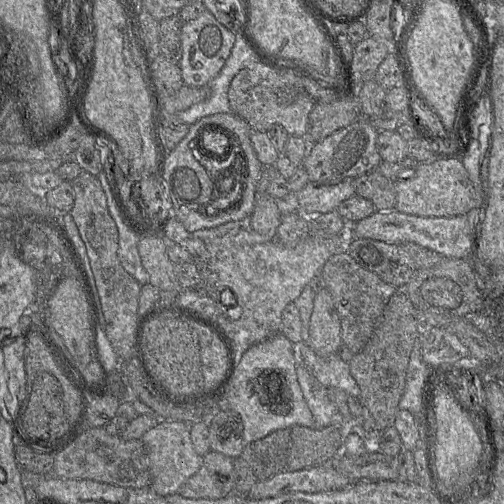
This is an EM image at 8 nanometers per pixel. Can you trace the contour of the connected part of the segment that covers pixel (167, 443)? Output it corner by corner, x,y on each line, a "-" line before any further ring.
160,421
141,438
148,456
150,488
160,496
176,494
202,466
203,457
194,450
190,425
182,421

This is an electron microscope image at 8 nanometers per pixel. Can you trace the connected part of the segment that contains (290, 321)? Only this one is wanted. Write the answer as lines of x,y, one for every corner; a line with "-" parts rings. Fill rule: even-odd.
293,303
282,312
281,333
241,351
239,361
222,400
222,406
238,414
243,424
244,447
277,430
299,425
314,428
313,416
296,376
294,344
301,339
300,313

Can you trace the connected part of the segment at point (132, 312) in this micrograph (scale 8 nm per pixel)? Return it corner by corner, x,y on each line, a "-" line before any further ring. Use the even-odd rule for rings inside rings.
82,171
71,182
73,187
75,198
74,204
69,212
72,216
79,235
85,244
87,255
90,261
90,266
95,278
96,288
98,291
102,312
105,319
105,334
110,341
115,353
119,357
119,370
120,363
125,360
129,360
134,357
134,331
136,321
138,318
138,303
141,285
128,274
118,259
118,229
115,221
111,217
105,192
102,189
101,183
97,176
90,174
87,171

